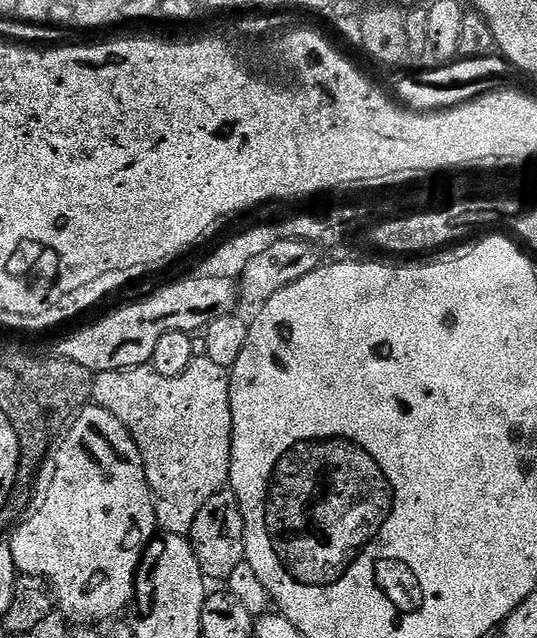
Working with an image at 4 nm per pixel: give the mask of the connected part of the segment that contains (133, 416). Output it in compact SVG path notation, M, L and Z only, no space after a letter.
M197 358L178 378L166 378L150 366L95 373L92 400L95 407L110 410L128 428L144 459L144 469L156 501L156 523L164 532L188 536L194 520L214 498L225 491L232 461L232 377L218 362Z

